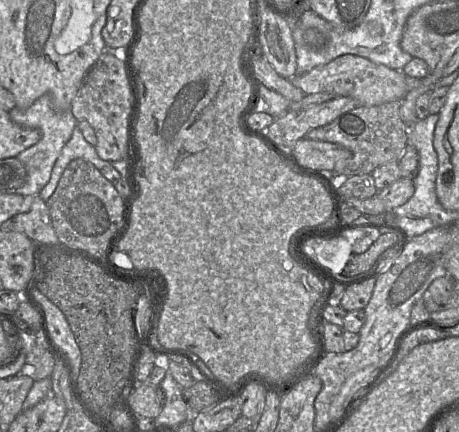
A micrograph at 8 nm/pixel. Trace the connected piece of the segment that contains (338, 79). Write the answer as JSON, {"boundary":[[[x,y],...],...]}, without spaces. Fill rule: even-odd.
{"boundary":[[[346,54],[308,73],[295,73],[289,80],[305,94],[326,92],[336,97],[351,97],[359,106],[377,106],[387,102],[402,101],[409,92],[406,77],[401,70],[393,70],[360,56]]]}

